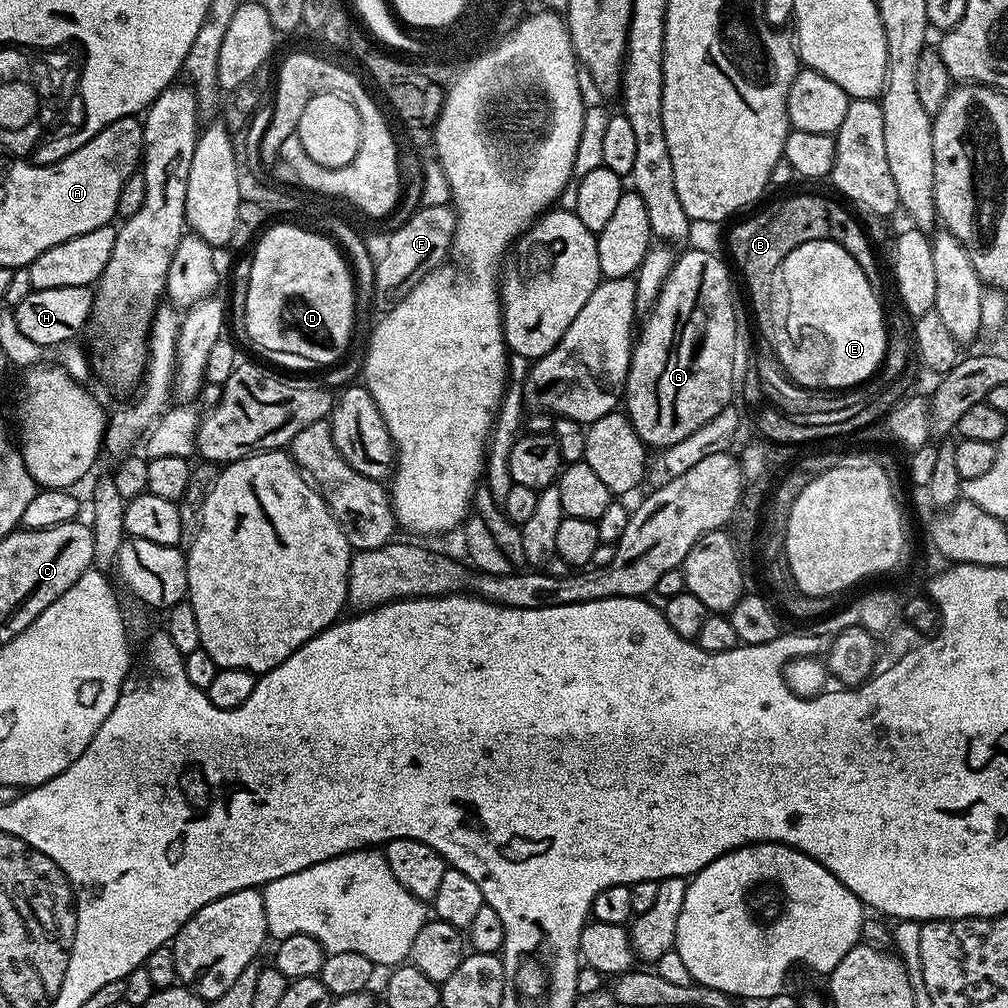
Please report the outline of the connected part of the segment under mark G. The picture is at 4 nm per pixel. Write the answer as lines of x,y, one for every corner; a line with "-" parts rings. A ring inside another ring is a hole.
692,248
689,252
680,252
676,257
676,264
670,270
670,274
650,310
650,314
643,317
641,324
644,325
641,328
639,325
638,335
632,346
632,361
628,367
628,377
624,383
622,408
629,422
634,426
638,438
649,449
663,450
682,442
682,438
690,438
690,434
694,434
694,430
706,426
706,422
710,422
721,410
733,403
732,383
735,380
737,383
738,380
738,372
736,376
736,308
732,305
732,280
728,277
729,265
725,264
714,253
703,252
700,248

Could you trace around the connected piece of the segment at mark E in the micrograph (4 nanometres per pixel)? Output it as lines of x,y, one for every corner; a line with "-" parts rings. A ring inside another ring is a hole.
815,240
790,250
780,264
779,279
788,283
792,291
792,340
796,340
796,352
792,352
792,364
784,371
789,380
804,388
817,390
847,390
871,380
880,371
884,351
888,345
885,309
880,309
873,281
866,278
862,266
842,250
833,240

